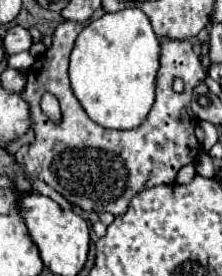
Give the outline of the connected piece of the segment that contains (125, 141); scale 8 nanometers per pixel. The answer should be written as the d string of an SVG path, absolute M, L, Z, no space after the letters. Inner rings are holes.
M76 21L60 23L52 33L52 45L26 71L26 91L22 91L20 97L30 107L34 141L18 149L16 161L24 167L28 177L44 179L52 189L56 189L64 199L80 207L84 213L110 211L112 215L122 215L136 193L156 185L172 185L178 169L196 161L198 139L194 135L196 117L190 109L190 95L192 89L204 81L206 73L200 57L194 55L188 41L164 39L160 43L156 99L142 125L126 131L100 127L86 115L68 81L68 57L82 29L84 25ZM174 77L182 77L182 93L172 91ZM44 91L58 97L62 111L60 123L54 123L42 113L40 97Z

